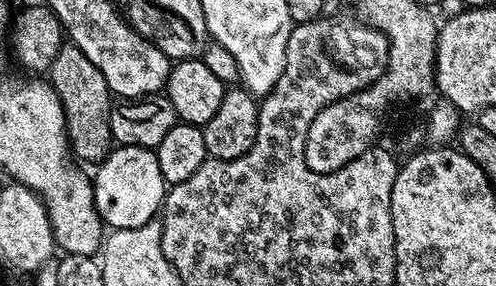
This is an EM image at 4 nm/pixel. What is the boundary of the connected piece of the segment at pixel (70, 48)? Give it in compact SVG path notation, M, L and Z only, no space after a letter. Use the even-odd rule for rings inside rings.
M65 42L58 50L47 76L61 100L68 147L72 155L74 157L76 155L80 163L87 162L92 166L103 162L115 146L111 124L113 95L105 76L101 75L101 72L90 63L89 58L70 42Z

